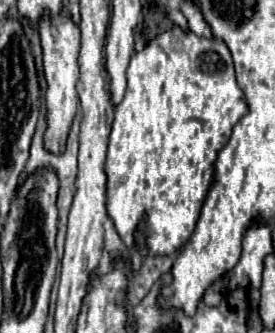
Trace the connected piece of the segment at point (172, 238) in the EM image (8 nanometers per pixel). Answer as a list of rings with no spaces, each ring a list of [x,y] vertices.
[[[172,27],[168,31],[162,31],[158,37],[150,39],[142,51],[132,55],[130,65],[128,65],[128,87],[126,87],[122,103],[118,103],[114,107],[114,111],[116,111],[116,117],[112,123],[112,133],[110,133],[110,143],[108,143],[108,159],[106,159],[106,175],[108,175],[108,203],[106,203],[106,207],[108,207],[108,215],[114,219],[114,225],[120,233],[124,245],[128,249],[136,249],[134,231],[136,231],[136,225],[140,223],[142,215],[146,213],[148,215],[146,245],[150,249],[150,255],[172,255],[194,233],[196,221],[198,221],[200,211],[202,211],[202,203],[206,199],[206,187],[210,187],[210,171],[214,171],[214,155],[218,155],[218,151],[226,145],[226,139],[230,139],[230,131],[232,131],[234,123],[238,123],[238,119],[248,113],[246,97],[244,97],[242,89],[236,85],[234,65],[232,65],[232,57],[230,57],[226,43],[218,37],[200,37],[192,31],[184,31],[182,27]]]

